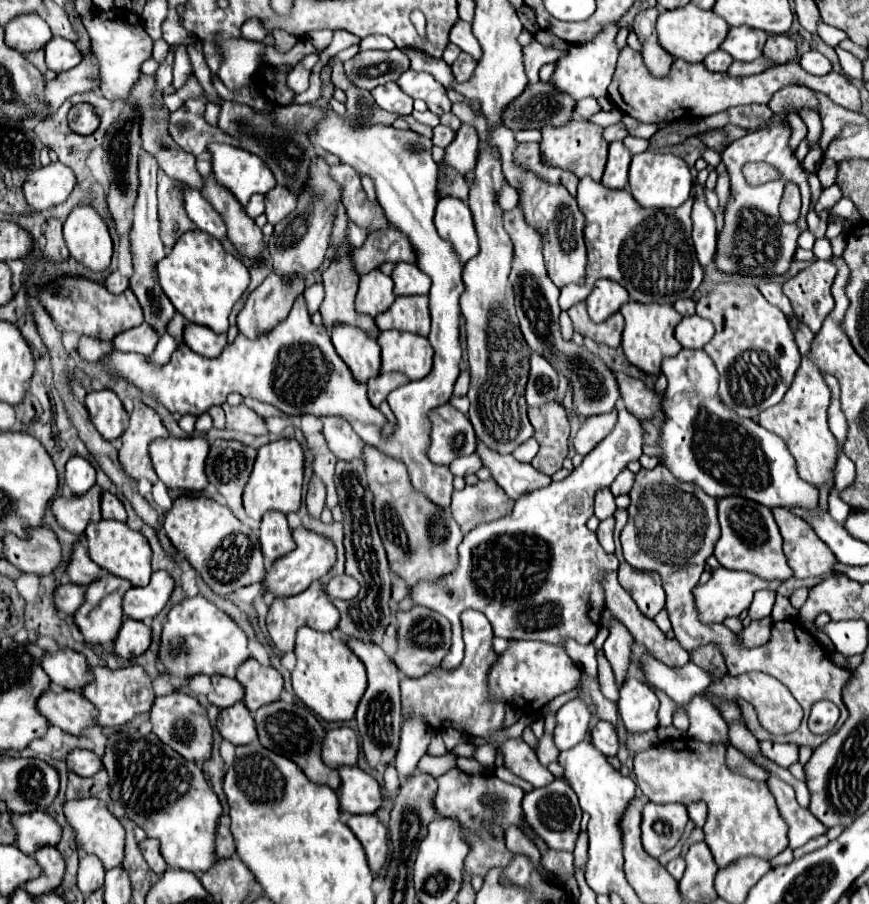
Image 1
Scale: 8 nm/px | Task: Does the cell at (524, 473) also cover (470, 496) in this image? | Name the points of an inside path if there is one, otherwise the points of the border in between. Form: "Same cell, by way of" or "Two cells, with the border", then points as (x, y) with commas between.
Two cells, with the border (492, 479), (494, 479), (504, 489), (504, 492), (506, 492), (508, 498), (511, 498), (514, 501)

